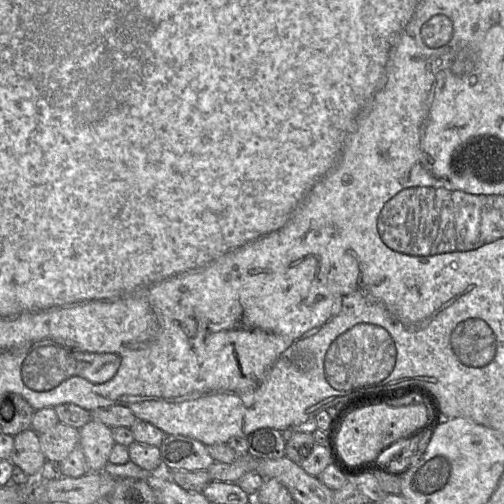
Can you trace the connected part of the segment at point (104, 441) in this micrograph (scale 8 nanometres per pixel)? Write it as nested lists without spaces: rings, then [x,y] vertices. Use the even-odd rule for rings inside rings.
[[[92,419],[79,429],[79,435],[79,446],[84,453],[88,472],[103,472],[116,444],[112,436],[112,429]]]

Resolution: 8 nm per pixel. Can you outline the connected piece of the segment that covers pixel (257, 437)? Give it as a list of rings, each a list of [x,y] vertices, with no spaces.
[[[261,428],[247,437],[248,454],[255,458],[280,459],[285,456],[286,442],[282,433],[272,428]]]

